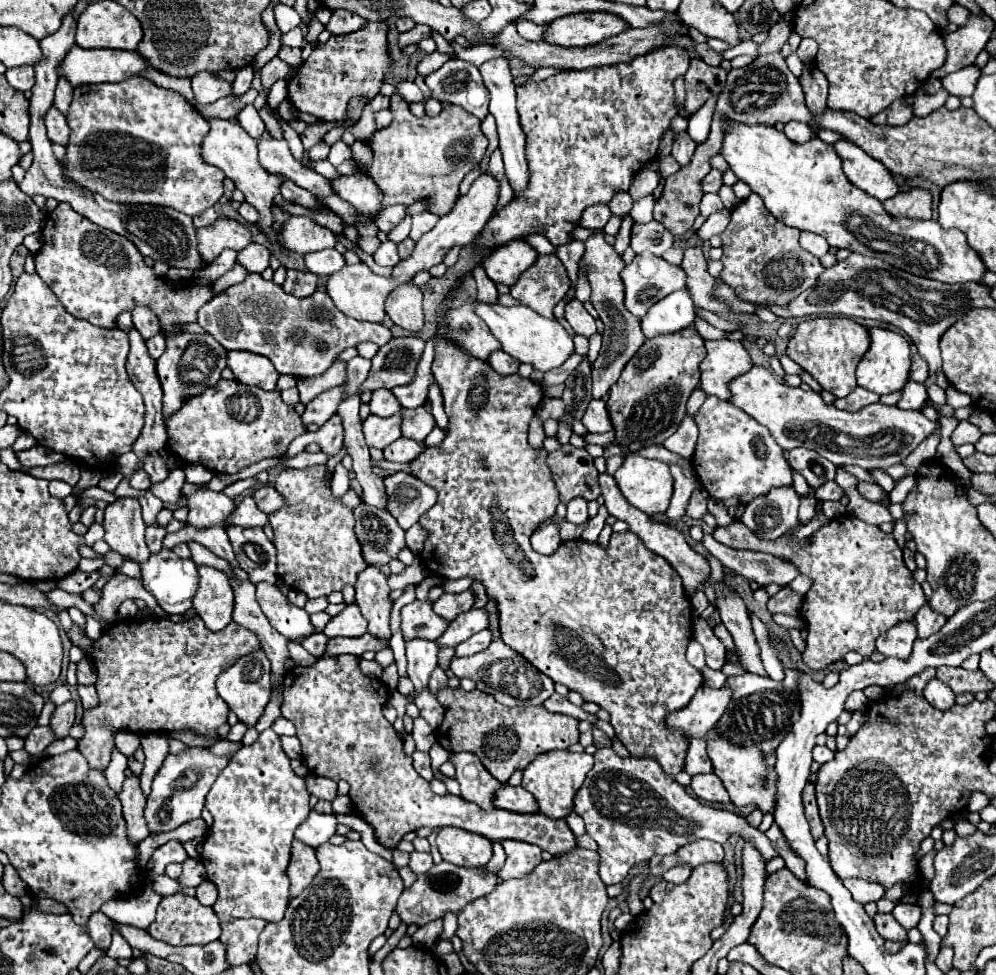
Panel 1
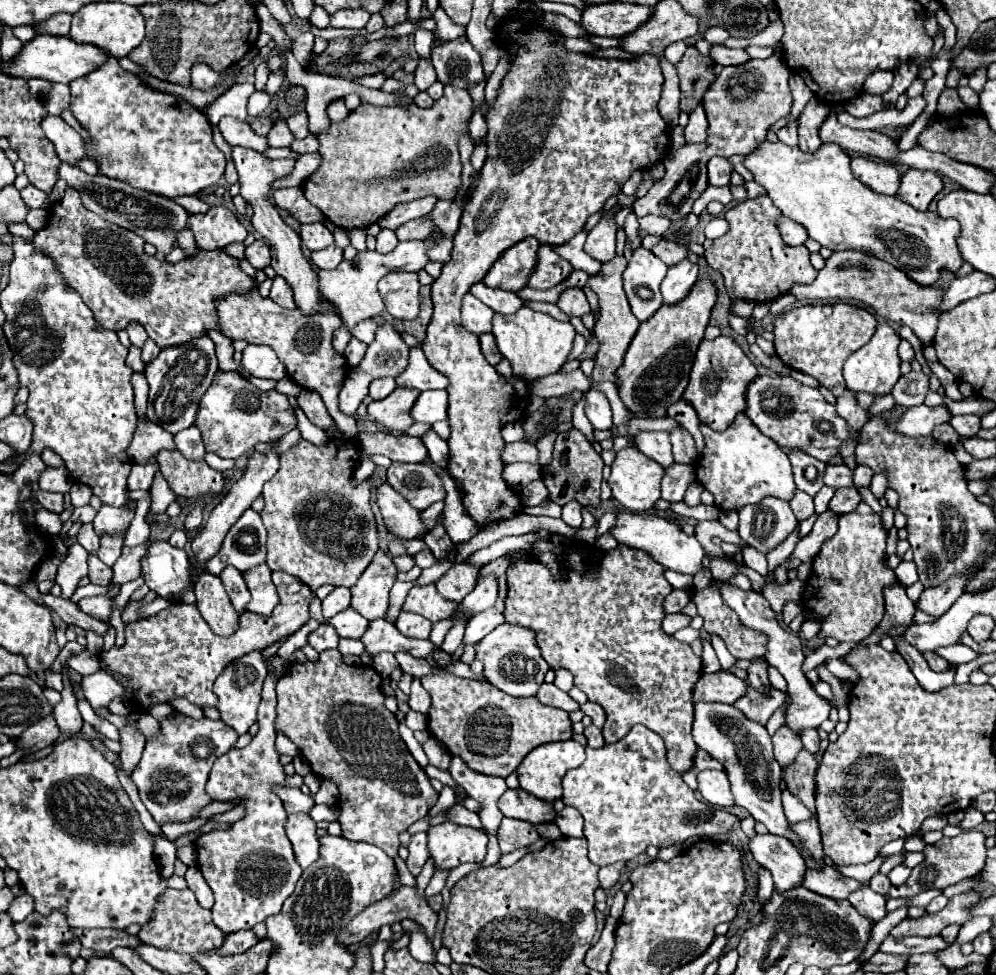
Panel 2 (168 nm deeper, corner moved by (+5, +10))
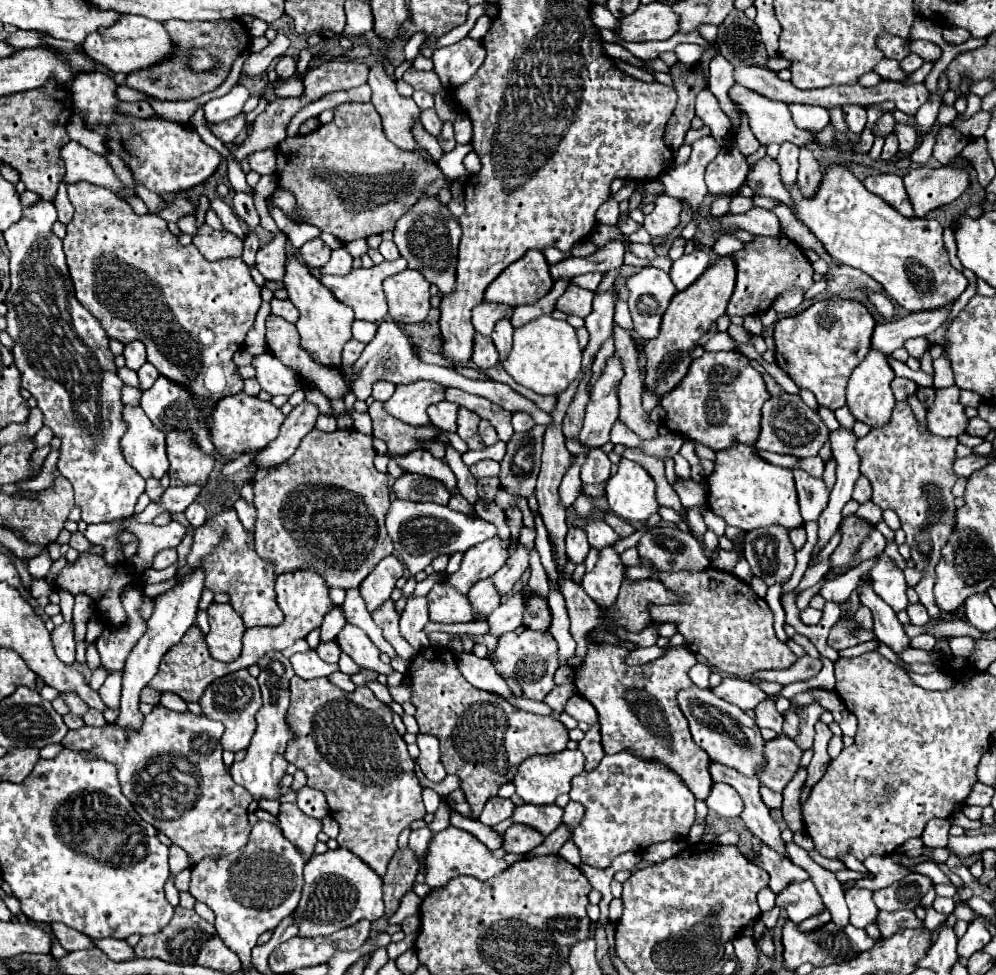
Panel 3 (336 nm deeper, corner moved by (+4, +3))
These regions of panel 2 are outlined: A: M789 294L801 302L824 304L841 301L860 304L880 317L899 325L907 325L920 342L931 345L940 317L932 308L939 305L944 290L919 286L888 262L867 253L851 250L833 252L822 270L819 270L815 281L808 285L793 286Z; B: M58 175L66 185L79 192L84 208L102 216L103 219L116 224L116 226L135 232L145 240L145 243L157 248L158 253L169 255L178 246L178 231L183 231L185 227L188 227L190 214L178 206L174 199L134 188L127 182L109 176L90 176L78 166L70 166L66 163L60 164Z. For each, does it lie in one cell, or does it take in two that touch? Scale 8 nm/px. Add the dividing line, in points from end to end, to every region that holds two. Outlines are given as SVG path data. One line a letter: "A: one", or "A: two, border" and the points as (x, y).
A: one
B: one

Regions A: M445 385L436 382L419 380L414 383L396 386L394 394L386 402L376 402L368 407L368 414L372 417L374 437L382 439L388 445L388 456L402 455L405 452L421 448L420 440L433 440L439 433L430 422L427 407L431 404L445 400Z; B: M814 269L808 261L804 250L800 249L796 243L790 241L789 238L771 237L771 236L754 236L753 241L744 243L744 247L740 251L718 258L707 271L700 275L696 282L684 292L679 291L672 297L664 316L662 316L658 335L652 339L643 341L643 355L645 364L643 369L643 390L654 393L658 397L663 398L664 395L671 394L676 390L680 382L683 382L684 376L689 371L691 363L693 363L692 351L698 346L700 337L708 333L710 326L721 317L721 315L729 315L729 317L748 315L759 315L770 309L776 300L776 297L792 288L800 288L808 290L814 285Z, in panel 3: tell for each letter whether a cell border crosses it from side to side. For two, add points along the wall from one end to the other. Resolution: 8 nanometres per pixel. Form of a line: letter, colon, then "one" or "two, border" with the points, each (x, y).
A: two, border (383, 402), (382, 408), (387, 414), (411, 426), (429, 426), (434, 430)
B: two, border (728, 257), (735, 266), (735, 281), (733, 291), (725, 308), (726, 313)

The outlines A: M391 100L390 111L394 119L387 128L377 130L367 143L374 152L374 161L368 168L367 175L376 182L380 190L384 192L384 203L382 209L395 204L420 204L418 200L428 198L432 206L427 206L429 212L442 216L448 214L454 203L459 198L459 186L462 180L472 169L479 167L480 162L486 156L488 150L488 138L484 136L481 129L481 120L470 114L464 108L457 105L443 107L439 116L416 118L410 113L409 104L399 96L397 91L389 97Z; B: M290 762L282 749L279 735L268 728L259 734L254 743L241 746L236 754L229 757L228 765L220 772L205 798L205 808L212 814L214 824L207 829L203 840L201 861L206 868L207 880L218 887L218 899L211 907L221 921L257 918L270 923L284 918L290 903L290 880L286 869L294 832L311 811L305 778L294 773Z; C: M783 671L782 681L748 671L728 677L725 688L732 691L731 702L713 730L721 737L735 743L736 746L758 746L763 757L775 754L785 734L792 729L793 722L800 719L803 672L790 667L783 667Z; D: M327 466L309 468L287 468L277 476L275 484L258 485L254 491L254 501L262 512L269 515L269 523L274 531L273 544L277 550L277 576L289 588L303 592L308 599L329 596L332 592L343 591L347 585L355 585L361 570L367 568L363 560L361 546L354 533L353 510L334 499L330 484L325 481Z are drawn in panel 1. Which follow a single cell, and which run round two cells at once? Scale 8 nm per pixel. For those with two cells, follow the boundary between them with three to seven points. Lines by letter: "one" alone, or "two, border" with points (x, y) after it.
A: one
B: one
C: one
D: two, border (272, 487), (288, 503), (269, 515)

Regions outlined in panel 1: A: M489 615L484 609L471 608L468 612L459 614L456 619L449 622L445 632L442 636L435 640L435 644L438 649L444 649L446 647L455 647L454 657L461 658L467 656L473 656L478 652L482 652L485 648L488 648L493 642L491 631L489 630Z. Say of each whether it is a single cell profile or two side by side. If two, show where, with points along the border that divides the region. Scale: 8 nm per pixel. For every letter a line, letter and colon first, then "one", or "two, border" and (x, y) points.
A: two, border (487, 628), (485, 627), (474, 633), (455, 647)

